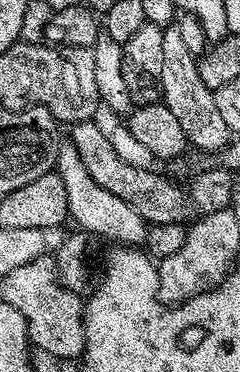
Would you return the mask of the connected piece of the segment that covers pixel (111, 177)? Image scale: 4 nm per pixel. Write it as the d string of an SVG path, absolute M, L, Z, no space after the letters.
M94 120L77 121L70 126L69 144L77 147L77 155L81 155L81 163L85 163L89 175L93 175L93 179L101 183L105 191L113 191L117 199L125 199L125 203L129 203L129 207L133 207L133 211L137 211L137 215L141 215L144 221L154 225L182 222L189 210L188 190L155 173L154 168L132 167L122 161L113 151L113 143L105 129L103 133L102 127L95 124Z

